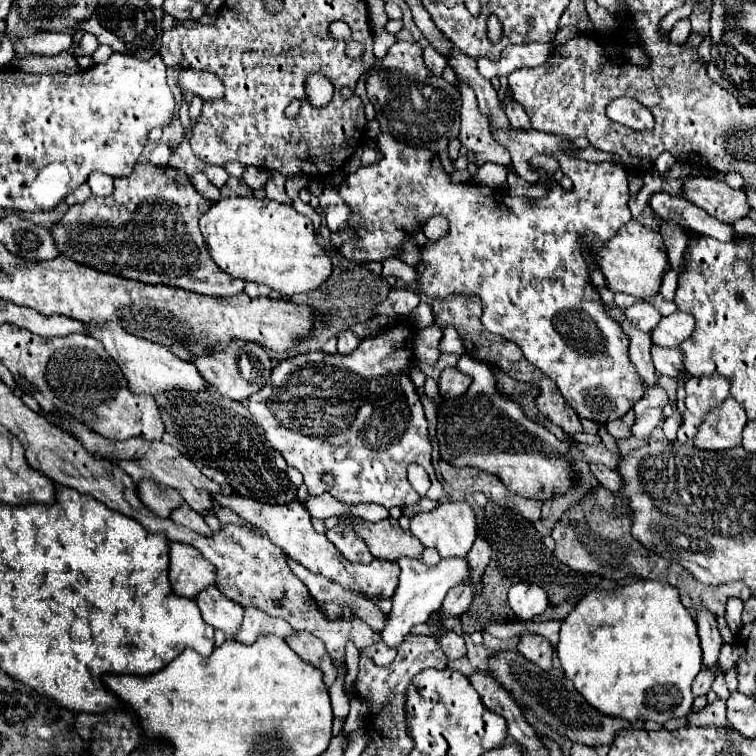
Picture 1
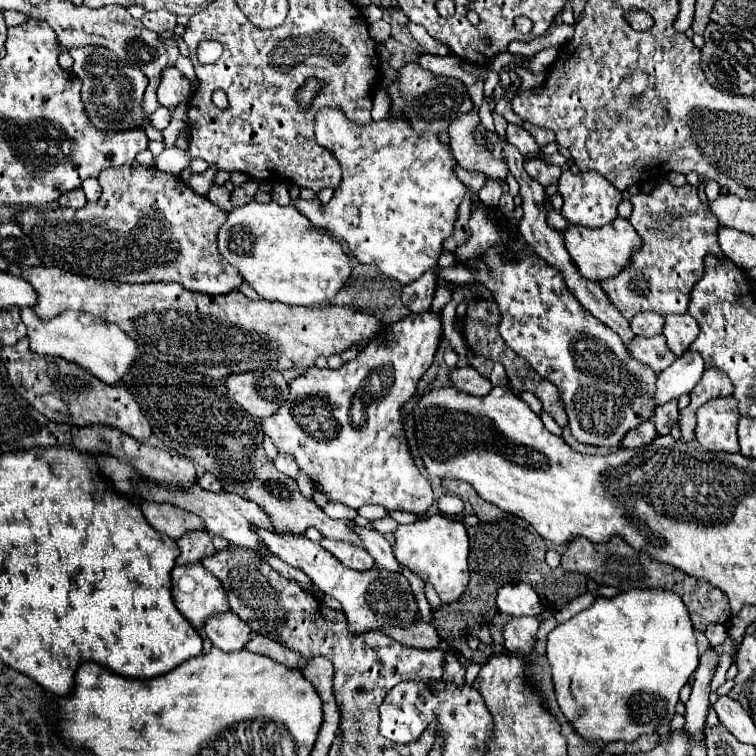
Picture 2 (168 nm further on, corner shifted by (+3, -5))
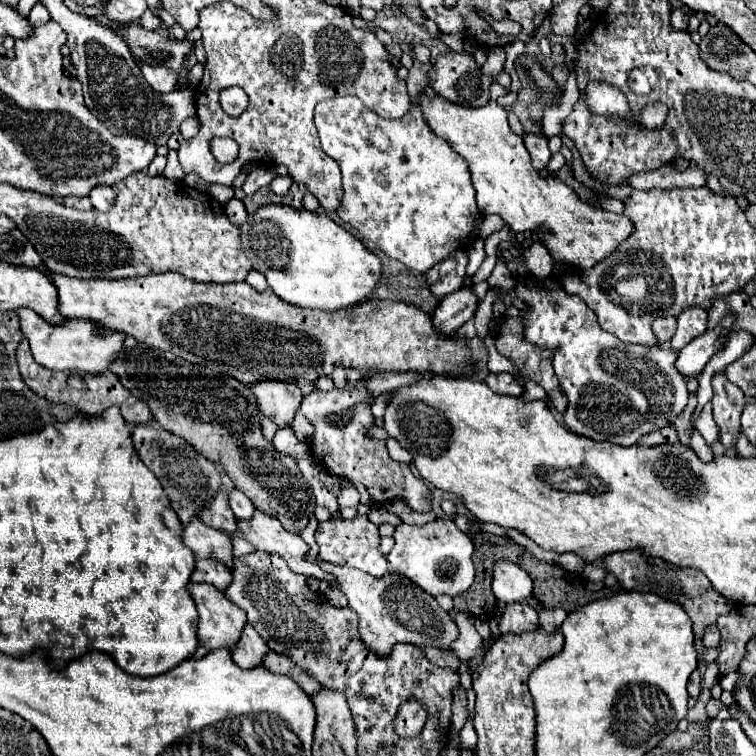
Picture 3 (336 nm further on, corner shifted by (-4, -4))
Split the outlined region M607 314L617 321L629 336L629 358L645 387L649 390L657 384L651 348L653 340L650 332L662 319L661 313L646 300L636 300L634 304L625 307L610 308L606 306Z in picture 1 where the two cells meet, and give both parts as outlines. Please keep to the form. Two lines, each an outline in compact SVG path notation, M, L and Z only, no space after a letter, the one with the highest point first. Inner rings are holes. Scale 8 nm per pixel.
M636 300L623 310L627 321L644 333L650 333L662 319L661 313L646 300Z
M606 306L606 310L607 314L617 321L619 326L629 336L630 345L628 354L631 363L633 363L637 374L639 374L645 390L651 389L654 384L657 384L657 374L651 357L651 348L653 348L651 334L644 333L633 327L626 319L623 307L610 308Z

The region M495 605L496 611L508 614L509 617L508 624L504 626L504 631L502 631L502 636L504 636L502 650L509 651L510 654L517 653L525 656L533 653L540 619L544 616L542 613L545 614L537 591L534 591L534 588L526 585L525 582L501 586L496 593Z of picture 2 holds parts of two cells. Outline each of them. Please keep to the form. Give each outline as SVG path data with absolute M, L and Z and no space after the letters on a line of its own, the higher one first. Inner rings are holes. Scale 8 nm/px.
M525 582L501 586L495 598L496 611L508 617L534 616L542 618L545 614L537 591Z
M534 616L509 617L508 624L502 631L502 636L504 636L502 650L525 656L533 653L540 619Z

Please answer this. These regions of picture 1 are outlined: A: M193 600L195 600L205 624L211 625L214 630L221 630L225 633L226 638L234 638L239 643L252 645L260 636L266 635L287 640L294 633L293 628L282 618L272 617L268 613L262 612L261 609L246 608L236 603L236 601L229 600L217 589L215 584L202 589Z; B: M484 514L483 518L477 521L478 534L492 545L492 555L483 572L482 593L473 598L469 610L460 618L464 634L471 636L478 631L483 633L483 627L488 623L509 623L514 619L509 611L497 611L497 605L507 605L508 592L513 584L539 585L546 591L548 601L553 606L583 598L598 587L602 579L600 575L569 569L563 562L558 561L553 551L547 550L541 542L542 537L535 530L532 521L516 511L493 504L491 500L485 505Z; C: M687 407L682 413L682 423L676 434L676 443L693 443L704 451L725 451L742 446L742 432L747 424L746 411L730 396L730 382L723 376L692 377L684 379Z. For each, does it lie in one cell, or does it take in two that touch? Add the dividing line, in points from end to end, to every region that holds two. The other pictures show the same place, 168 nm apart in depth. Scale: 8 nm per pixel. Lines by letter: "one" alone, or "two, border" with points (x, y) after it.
A: two, border (245, 607), (240, 622), (234, 637)
B: one
C: two, border (730, 396), (702, 419), (693, 437), (693, 442)

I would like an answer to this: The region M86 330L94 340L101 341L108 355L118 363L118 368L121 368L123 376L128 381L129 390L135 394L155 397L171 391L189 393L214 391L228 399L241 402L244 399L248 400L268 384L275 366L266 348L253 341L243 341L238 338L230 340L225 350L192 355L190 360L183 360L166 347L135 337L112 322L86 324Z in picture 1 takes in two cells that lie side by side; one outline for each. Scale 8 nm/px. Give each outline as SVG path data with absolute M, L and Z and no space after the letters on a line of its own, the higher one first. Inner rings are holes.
M112 322L86 324L86 330L88 335L94 337L94 340L101 341L108 355L118 363L118 368L121 368L123 376L128 381L129 390L135 394L147 394L155 397L171 391L189 393L212 391L208 381L205 381L191 360L183 360L175 356L164 346L141 339L141 337L135 337Z
M238 338L230 340L225 350L192 355L190 360L205 381L208 381L212 391L219 392L220 395L237 402L248 400L250 396L268 384L272 369L275 366L275 362L269 357L266 348L253 341L243 341L238 340Z

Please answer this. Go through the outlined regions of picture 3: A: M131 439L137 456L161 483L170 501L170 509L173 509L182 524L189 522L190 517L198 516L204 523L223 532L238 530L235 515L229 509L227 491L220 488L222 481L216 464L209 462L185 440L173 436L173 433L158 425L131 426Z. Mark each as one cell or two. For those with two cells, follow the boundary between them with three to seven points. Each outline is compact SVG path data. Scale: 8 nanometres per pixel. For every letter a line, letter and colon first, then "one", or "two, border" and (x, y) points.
A: two, border (220, 488), (197, 513), (198, 515)

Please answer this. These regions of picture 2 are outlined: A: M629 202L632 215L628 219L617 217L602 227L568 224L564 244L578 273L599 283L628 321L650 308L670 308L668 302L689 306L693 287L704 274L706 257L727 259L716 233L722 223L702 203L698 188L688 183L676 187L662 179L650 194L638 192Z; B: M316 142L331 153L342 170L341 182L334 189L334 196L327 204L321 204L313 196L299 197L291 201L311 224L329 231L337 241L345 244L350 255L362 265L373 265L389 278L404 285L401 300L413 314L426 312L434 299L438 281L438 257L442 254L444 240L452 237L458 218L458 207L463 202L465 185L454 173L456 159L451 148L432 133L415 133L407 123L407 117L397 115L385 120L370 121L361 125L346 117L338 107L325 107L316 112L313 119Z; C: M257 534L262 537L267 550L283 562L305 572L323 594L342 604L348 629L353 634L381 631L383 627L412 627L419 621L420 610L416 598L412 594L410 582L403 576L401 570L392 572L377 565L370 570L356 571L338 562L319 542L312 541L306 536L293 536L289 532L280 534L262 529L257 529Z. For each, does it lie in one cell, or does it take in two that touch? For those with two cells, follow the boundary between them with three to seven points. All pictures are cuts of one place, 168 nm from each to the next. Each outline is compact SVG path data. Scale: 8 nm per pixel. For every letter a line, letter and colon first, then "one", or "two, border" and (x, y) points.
A: two, border (628, 219), (641, 239), (641, 245), (629, 257), (628, 263), (620, 272), (598, 282)
B: two, border (435, 265), (420, 276), (404, 285)
C: one

